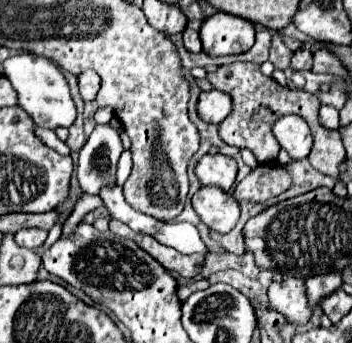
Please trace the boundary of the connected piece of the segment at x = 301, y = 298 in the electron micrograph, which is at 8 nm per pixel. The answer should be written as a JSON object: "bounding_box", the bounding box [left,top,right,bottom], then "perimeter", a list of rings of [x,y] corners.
{"bounding_box":[269,278,311,324],"perimeter":[[[285,278],[283,284],[269,286],[269,308],[283,314],[291,324],[305,324],[311,318],[305,284],[301,278]]]}

